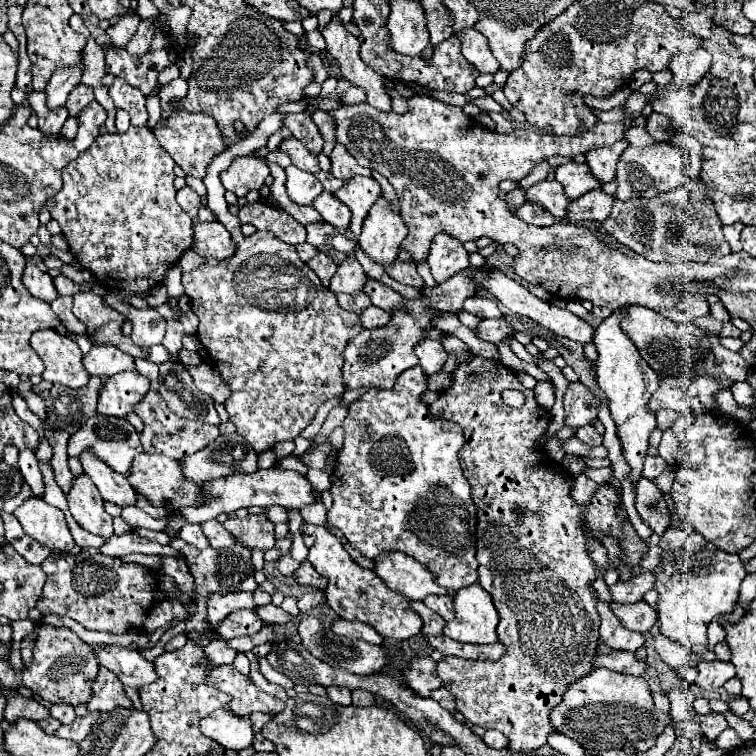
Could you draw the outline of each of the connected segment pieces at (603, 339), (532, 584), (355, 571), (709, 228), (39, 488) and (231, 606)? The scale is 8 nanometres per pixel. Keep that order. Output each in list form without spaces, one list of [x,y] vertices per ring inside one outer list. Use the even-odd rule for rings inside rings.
[[[620,306],[620,310],[614,310],[596,328],[596,334],[594,334],[592,342],[594,342],[594,346],[598,348],[598,354],[600,354],[598,360],[596,360],[598,384],[610,400],[608,408],[610,408],[610,414],[612,414],[612,418],[616,422],[616,428],[618,428],[622,454],[624,454],[626,462],[632,468],[630,478],[632,478],[632,482],[636,482],[642,474],[642,462],[644,462],[644,454],[648,450],[648,438],[650,438],[652,430],[656,428],[656,416],[648,410],[648,398],[652,398],[652,394],[656,392],[658,376],[644,362],[644,358],[640,358],[640,352],[636,350],[636,344],[620,328],[620,322],[626,316],[628,316],[628,306]]]
[[[470,354],[468,360],[458,362],[452,372],[450,388],[446,388],[438,400],[428,406],[428,410],[432,416],[452,420],[464,428],[466,444],[460,450],[460,458],[464,462],[464,476],[470,482],[472,500],[478,510],[478,584],[494,600],[494,606],[500,614],[498,642],[504,644],[504,656],[498,660],[464,660],[456,656],[444,656],[438,662],[438,676],[444,682],[444,688],[456,696],[458,712],[468,722],[484,730],[500,730],[504,736],[508,736],[508,750],[512,752],[538,750],[548,742],[548,736],[556,732],[550,722],[550,712],[556,708],[556,704],[560,704],[564,690],[568,690],[572,682],[578,682],[594,668],[592,658],[596,658],[596,648],[600,642],[600,616],[596,610],[598,596],[592,584],[600,570],[590,558],[586,542],[600,542],[604,536],[616,538],[620,544],[620,556],[616,564],[618,574],[622,570],[636,574],[636,568],[640,568],[648,552],[648,542],[638,536],[630,520],[618,518],[622,498],[616,486],[598,486],[586,504],[578,504],[570,496],[574,488],[574,476],[558,462],[550,460],[542,450],[542,438],[546,434],[550,414],[536,404],[534,392],[524,388],[518,376],[498,360]],[[506,388],[516,388],[526,396],[526,404],[520,410],[502,402],[500,394]],[[516,510],[524,510],[524,514],[518,516]]]
[[[308,522],[302,524],[300,532],[314,538],[314,544],[308,548],[308,560],[322,576],[328,578],[326,600],[340,618],[366,622],[386,638],[406,640],[420,634],[422,622],[420,616],[410,608],[412,600],[404,598],[404,594],[396,594],[396,590],[388,590],[382,578],[378,578],[372,570],[358,566],[344,550],[342,540],[338,536],[334,536],[326,526],[316,526]]]
[[[688,180],[684,186],[654,198],[616,200],[612,214],[602,226],[620,244],[630,246],[636,254],[656,262],[708,262],[730,252],[722,222],[716,214],[716,204],[708,198],[708,184],[702,180]]]
[[[26,446],[20,450],[20,460],[18,460],[18,466],[28,482],[28,486],[32,488],[32,494],[34,496],[42,496],[44,494],[44,482],[42,482],[42,474],[38,470],[38,458],[36,458],[36,452],[34,448]]]
[[[228,592],[228,594],[208,594],[206,600],[206,622],[212,630],[234,610],[256,608],[252,592]]]

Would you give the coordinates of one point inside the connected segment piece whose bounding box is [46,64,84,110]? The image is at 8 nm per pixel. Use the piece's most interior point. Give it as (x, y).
(63, 81)

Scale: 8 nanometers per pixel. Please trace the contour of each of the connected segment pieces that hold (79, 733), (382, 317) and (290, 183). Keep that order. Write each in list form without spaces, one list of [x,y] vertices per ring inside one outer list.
[[[86,714],[86,716],[78,716],[72,724],[64,724],[56,730],[56,736],[60,738],[68,738],[74,742],[82,742],[84,736],[90,732],[90,728],[94,726],[94,722],[98,720],[100,714]]]
[[[368,306],[368,308],[362,312],[362,316],[360,316],[362,326],[368,328],[368,330],[380,328],[380,326],[384,326],[388,320],[390,320],[390,314],[384,312],[384,310],[380,310],[380,308],[376,308],[376,306]]]
[[[296,166],[286,168],[286,190],[292,202],[296,204],[312,204],[312,200],[324,190],[314,174],[304,172]]]

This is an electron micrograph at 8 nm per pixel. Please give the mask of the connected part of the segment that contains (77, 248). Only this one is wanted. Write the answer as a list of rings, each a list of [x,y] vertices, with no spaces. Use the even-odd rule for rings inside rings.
[[[130,128],[124,134],[100,134],[94,144],[84,150],[62,170],[62,190],[54,194],[46,206],[60,224],[74,258],[90,270],[108,290],[126,290],[128,294],[146,296],[164,280],[166,270],[192,246],[192,218],[180,210],[174,188],[174,164],[164,152],[156,136],[148,128]]]

